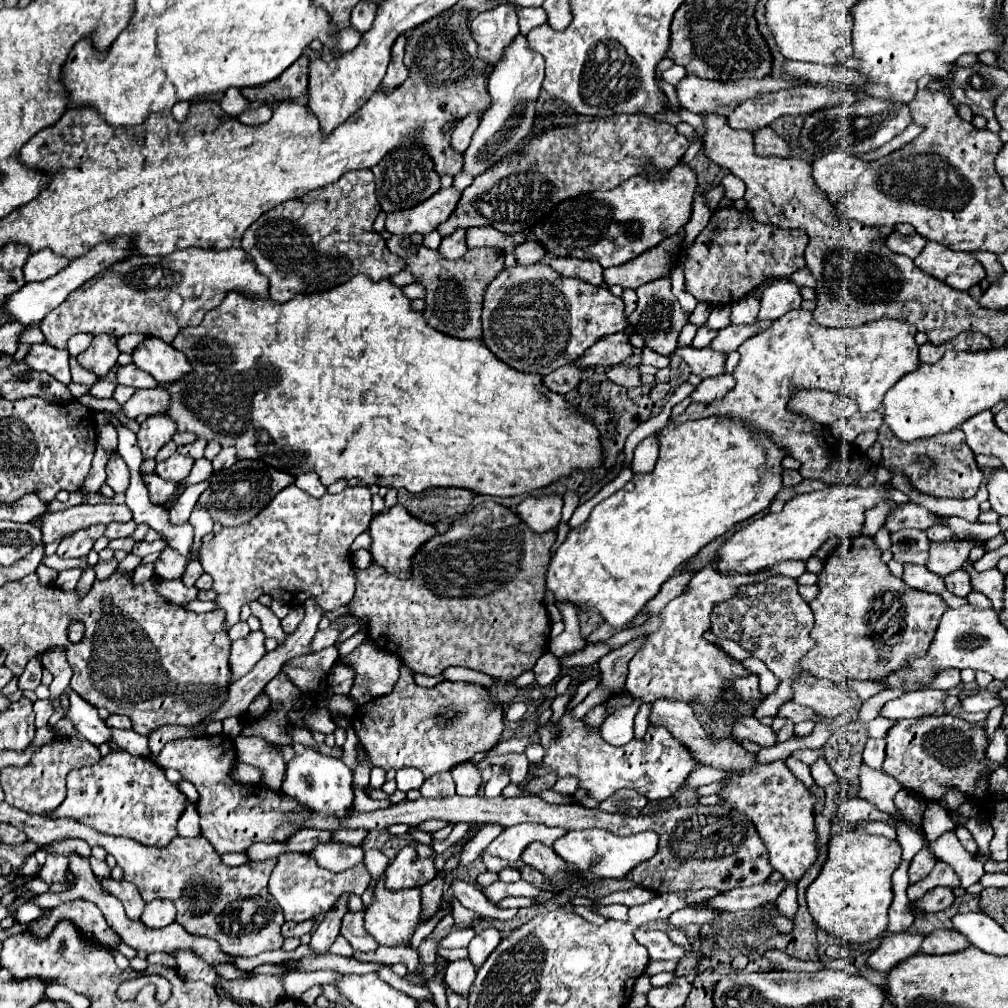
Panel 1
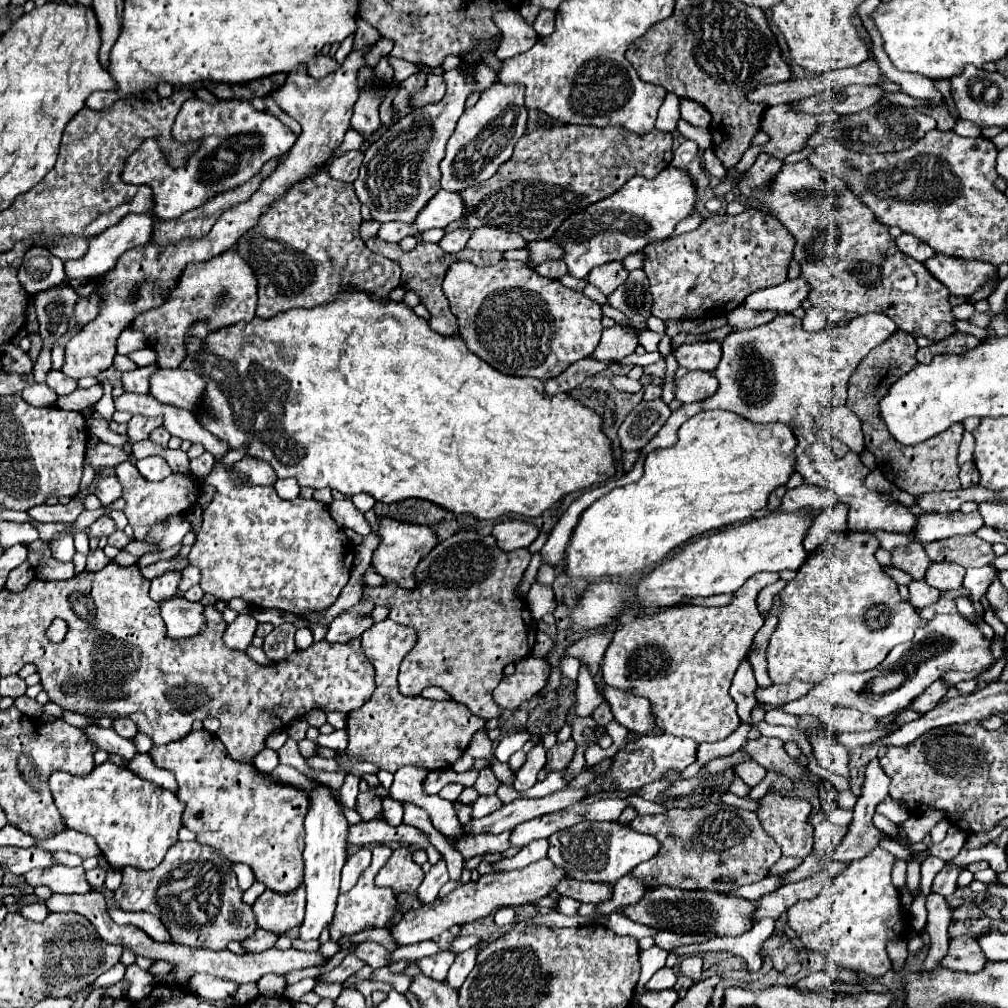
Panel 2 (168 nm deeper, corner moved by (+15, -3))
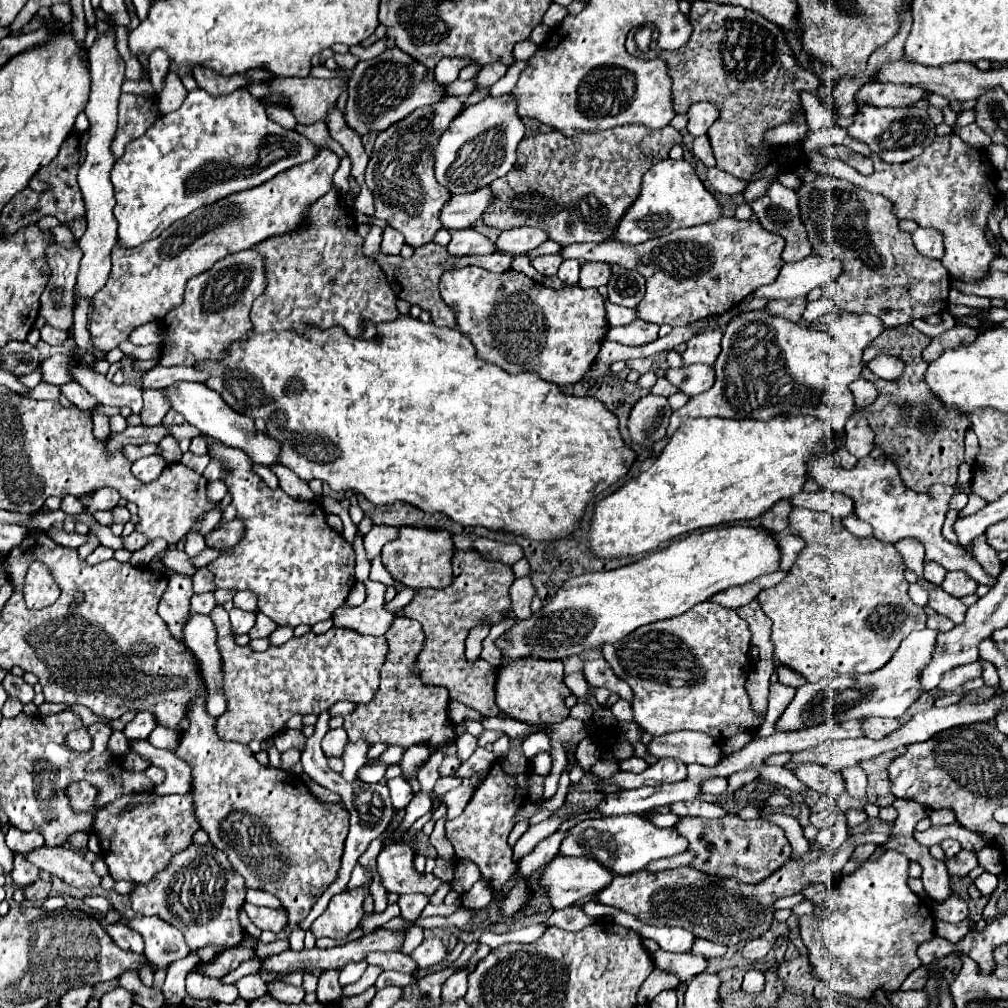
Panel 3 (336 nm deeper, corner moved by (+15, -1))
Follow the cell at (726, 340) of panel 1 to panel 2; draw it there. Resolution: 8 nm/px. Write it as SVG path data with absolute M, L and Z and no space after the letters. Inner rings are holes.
M737 307L735 311L731 311L727 315L729 325L733 325L735 331L769 323L773 317L777 317L775 311L753 311L753 309L745 309L745 307Z

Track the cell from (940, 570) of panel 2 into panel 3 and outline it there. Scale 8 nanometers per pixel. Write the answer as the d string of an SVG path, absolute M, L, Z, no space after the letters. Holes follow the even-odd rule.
M947 571L941 583L941 589L953 597L965 597L965 595L975 593L977 581L973 581L965 571Z

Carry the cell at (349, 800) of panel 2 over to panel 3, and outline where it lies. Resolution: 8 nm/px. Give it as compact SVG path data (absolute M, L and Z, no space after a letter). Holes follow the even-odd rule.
M293 729L281 731L273 741L275 741L275 747L279 749L279 753L285 753L287 749L299 749L303 753L305 745L307 745L307 737L303 735L303 731L293 731Z

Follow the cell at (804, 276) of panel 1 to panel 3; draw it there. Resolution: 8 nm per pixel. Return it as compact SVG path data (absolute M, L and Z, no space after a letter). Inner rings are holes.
M773 181L767 187L767 193L759 199L753 199L751 209L757 221L771 233L781 235L787 245L783 251L783 261L801 261L811 255L811 245L807 241L805 225L801 225L799 209L797 209L797 195L793 189Z

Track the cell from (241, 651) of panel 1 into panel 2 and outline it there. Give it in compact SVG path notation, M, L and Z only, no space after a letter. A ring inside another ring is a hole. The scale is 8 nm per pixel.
M241 613L225 631L223 639L225 639L225 645L231 647L231 649L239 649L239 651L245 651L247 645L253 641L255 637L255 629L257 629L257 621L253 615L249 613Z

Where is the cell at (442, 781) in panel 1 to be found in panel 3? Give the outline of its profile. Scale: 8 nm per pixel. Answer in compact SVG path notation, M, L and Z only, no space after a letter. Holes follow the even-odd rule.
M477 747L477 751L455 771L455 777L459 777L459 779L473 777L481 771L489 771L493 767L493 763L495 763L495 755L483 747Z

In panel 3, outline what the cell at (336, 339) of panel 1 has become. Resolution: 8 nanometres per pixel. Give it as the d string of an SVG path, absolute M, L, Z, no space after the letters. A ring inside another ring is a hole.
M409 313L399 315L393 321L377 323L375 325L375 337L371 339L355 339L349 337L347 331L341 325L333 325L329 329L321 329L317 325L307 325L305 333L297 331L267 331L267 333L251 333L245 341L233 341L229 349L225 349L223 359L211 359L195 363L193 367L197 371L207 371L209 379L205 381L207 387L215 389L221 399L235 409L241 415L247 415L251 419L263 419L267 423L267 435L281 443L279 451L279 463L295 471L303 481L321 479L329 483L333 491L359 491L363 493L371 503L375 505L391 505L395 501L411 503L427 513L445 513L455 523L463 527L487 527L493 531L511 531L517 535L527 535L535 541L545 539L559 539L567 537L579 523L579 519L585 513L585 505L589 499L599 495L603 489L619 481L627 475L631 463L635 461L635 453L623 443L619 429L617 429L617 417L605 409L605 405L595 397L575 397L567 395L559 389L559 385L553 385L545 379L541 379L537 373L519 373L509 375L501 367L481 361L481 373L479 371L479 359L475 355L475 347L461 333L459 329L449 327L435 327L433 323L423 323L421 319L411 317Z

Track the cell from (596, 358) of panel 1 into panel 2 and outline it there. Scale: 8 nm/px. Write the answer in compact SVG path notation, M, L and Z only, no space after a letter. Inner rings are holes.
M613 325L605 329L605 335L601 337L601 343L597 345L597 351L593 351L593 359L599 361L621 361L623 357L631 355L639 345L639 335L631 329L625 329L621 325Z

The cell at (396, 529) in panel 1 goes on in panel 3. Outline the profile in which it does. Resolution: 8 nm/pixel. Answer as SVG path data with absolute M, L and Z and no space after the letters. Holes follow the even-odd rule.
M401 527L397 539L383 547L381 561L391 577L411 589L439 589L451 583L451 533L445 529L429 527Z

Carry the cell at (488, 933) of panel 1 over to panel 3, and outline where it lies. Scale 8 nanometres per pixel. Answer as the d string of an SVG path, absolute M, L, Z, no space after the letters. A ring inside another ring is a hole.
M469 967L465 969L457 969L443 985L443 993L441 993L441 999L443 1001L455 1001L455 999L461 999L467 991L467 977L469 977Z

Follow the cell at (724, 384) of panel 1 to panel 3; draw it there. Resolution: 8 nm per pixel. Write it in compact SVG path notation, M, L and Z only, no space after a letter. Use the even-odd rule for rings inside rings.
M687 365L679 369L667 369L665 379L681 393L693 397L705 393L715 383L715 371L709 365Z

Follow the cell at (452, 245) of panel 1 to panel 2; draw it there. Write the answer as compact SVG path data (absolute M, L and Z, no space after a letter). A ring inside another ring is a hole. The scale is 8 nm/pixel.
M457 229L457 231L453 231L453 233L447 233L447 235L439 241L439 245L441 245L447 253L457 253L457 251L465 249L469 237L471 237L471 231L469 231L469 229Z

